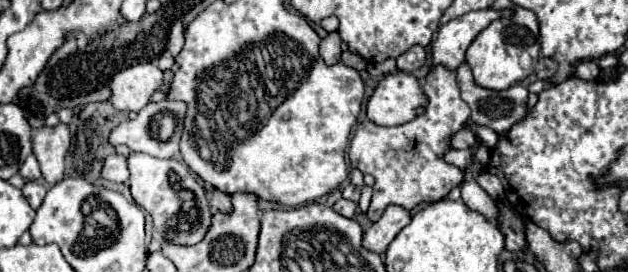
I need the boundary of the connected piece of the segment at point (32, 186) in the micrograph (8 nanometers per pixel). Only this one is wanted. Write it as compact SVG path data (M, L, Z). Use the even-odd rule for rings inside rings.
M27 181L25 187L23 187L23 195L25 195L27 203L29 203L33 209L39 209L39 205L43 203L45 193L47 193L47 187L45 187L41 181Z

